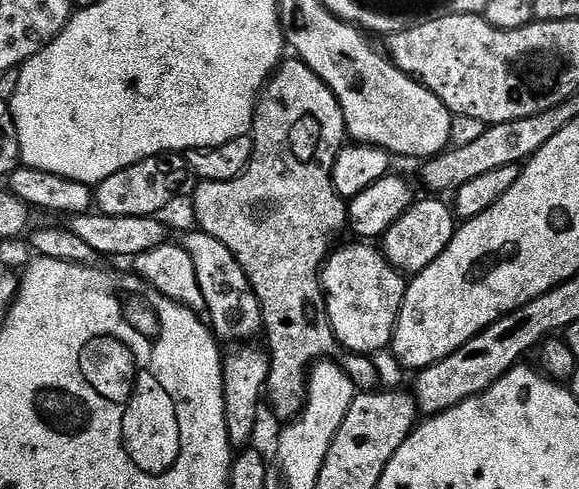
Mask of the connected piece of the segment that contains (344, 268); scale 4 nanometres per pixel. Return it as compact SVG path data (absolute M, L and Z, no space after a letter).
M355 244L359 245L336 248L324 261L321 270L323 296L327 299L327 314L336 342L348 353L375 355L378 349L386 350L391 344L408 282L388 261L386 253L371 246L374 244Z

